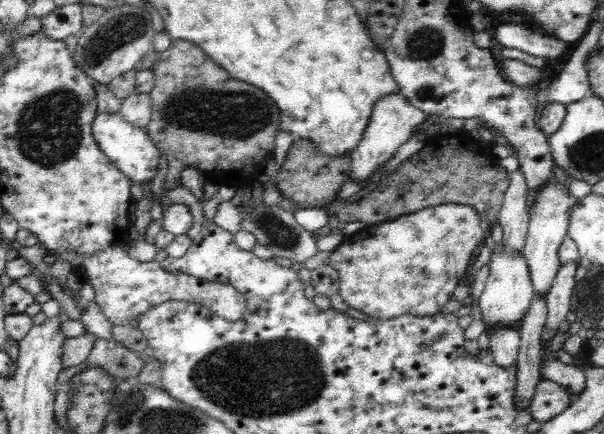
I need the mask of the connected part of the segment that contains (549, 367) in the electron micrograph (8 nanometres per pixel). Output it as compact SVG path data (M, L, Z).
M542 356L539 366L539 369L541 369L540 378L556 382L570 394L574 392L581 394L583 392L585 388L585 375L579 367L563 363L557 358L542 360Z

